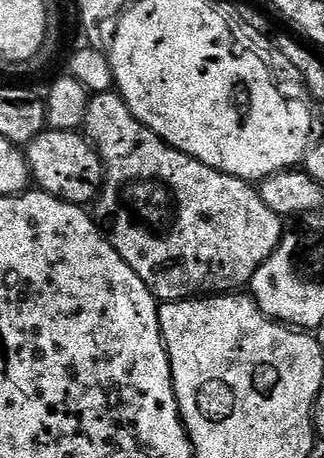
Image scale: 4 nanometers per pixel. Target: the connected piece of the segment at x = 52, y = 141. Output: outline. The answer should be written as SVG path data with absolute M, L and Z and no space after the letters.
M45 129L43 134L28 143L26 157L31 181L35 185L37 182L43 193L52 194L61 202L72 202L77 208L83 207L83 202L91 203L104 185L104 162L83 133Z

